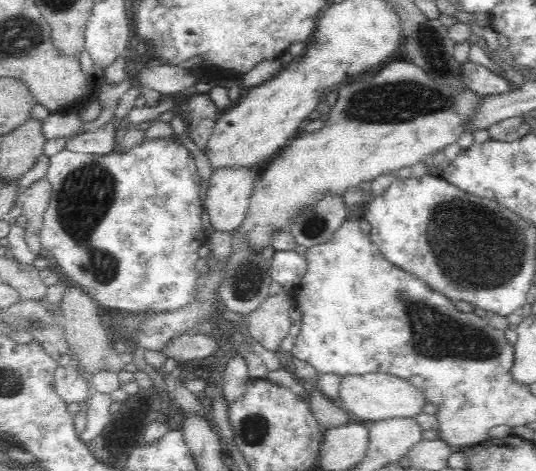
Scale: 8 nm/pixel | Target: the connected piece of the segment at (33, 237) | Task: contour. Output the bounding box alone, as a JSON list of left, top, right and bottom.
[19,178,51,256]

